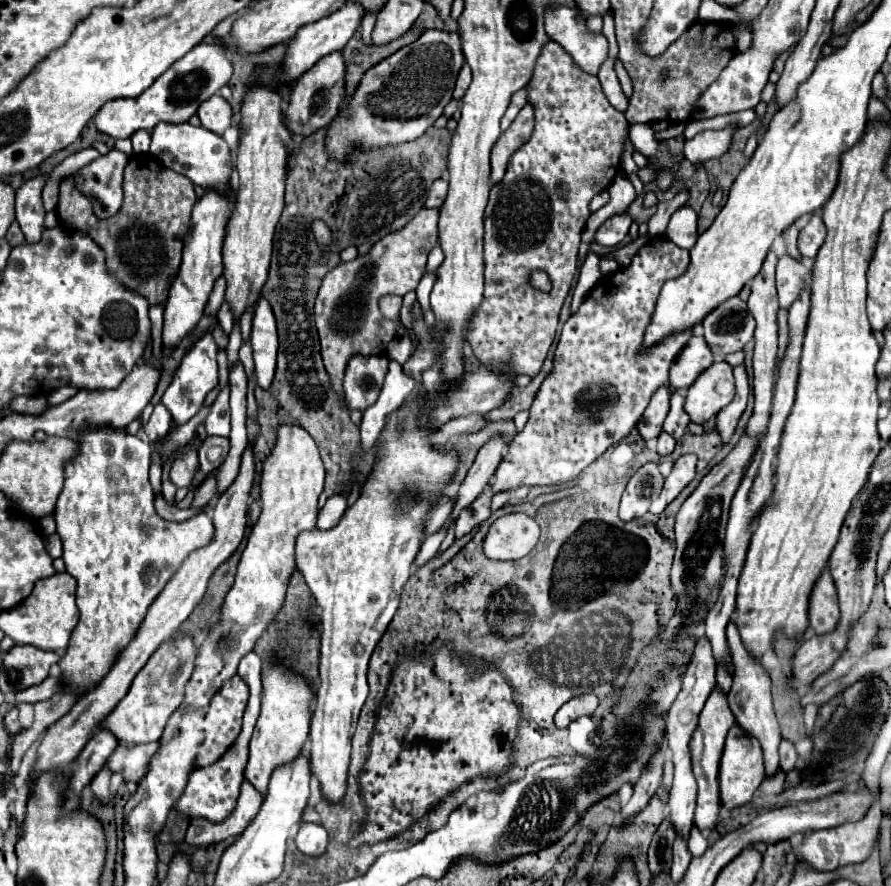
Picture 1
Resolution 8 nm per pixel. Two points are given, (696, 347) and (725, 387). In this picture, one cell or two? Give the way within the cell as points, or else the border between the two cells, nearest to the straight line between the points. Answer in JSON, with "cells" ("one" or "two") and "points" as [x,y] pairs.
{"cells":"two","points":[[685,391],[693,385],[693,382],[697,380],[701,372],[704,372],[709,366],[714,364],[716,359]]}

